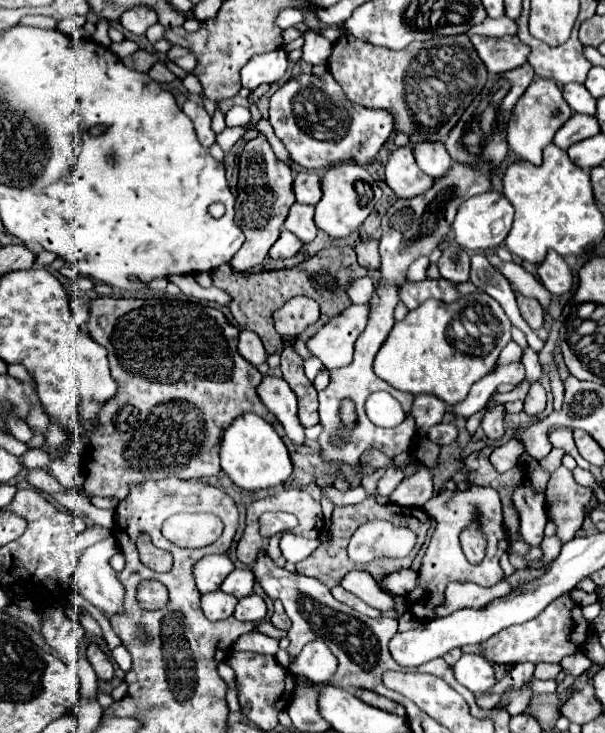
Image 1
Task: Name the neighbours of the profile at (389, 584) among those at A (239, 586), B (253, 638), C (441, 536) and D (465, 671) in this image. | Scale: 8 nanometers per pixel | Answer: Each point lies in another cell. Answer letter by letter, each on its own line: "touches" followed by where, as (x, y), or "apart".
A: apart
B: apart
C: touches (414, 587)
D: apart

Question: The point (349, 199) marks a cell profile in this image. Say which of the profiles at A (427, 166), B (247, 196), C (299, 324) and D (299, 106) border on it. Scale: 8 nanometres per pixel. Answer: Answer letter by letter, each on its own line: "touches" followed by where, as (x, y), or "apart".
A: apart
B: apart
C: apart
D: touches (347, 161)

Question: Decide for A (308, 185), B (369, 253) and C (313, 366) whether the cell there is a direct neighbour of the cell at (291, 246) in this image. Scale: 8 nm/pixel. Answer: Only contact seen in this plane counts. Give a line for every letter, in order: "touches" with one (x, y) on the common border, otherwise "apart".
A: apart
B: apart
C: apart

